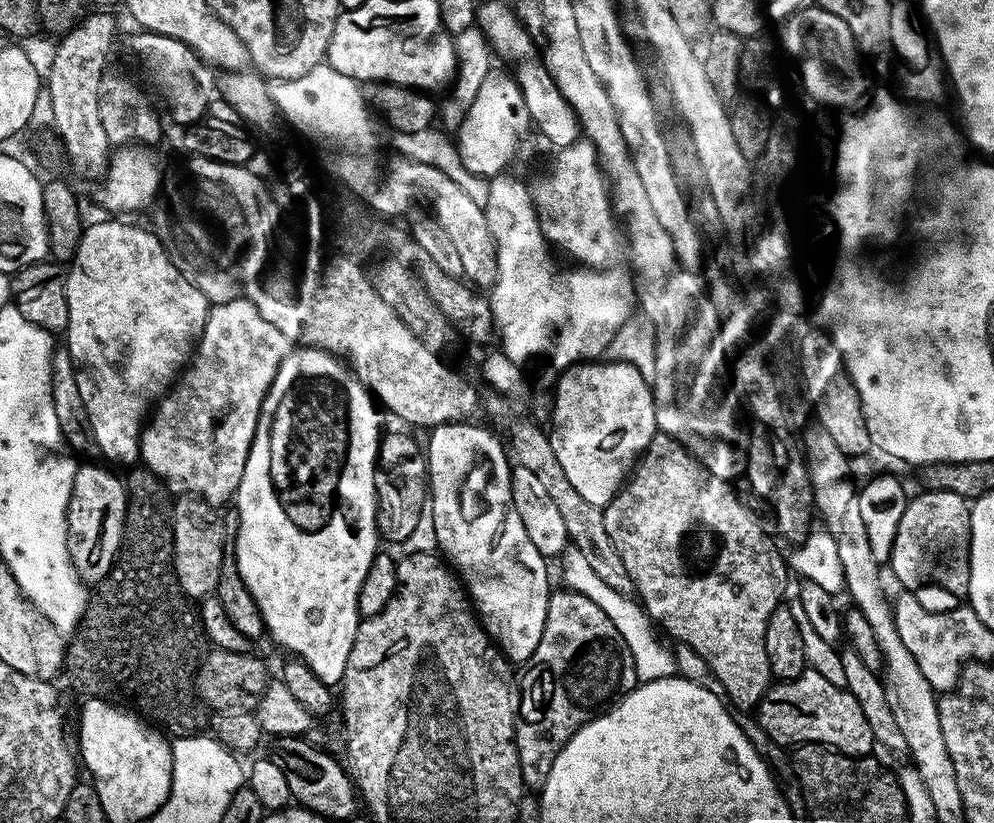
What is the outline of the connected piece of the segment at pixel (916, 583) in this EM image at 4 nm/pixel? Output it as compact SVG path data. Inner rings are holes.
M920 490L916 497L909 499L904 505L900 521L896 523L892 553L887 563L892 567L896 580L904 590L920 590L923 584L937 580L952 596L968 595L968 558L969 540L971 538L971 514L969 501L958 494L950 494L946 490Z

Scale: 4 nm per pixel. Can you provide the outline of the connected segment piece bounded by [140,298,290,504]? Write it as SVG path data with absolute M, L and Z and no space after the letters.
M246 299L231 300L221 304L212 304L208 309L206 326L204 333L200 335L200 342L196 346L196 351L190 363L179 373L178 379L168 389L166 395L155 405L150 419L145 423L144 430L140 434L140 460L143 467L153 472L159 480L168 487L169 493L180 496L201 496L208 504L224 504L233 499L242 482L242 470L246 470L246 458L250 454L250 446L254 442L254 430L258 426L258 418L262 410L262 402L278 374L278 366L288 356L290 351L290 342L278 326L270 326L267 315L258 314L258 306L254 302Z

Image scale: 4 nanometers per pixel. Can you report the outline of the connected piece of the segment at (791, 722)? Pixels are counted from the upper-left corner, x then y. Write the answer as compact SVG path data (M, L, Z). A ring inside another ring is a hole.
M805 670L798 678L793 680L782 680L773 683L760 703L754 709L756 721L774 738L774 742L785 746L795 746L798 744L827 744L838 752L845 752L847 756L867 756L873 751L874 741L870 722L866 722L866 714L862 714L862 706L850 694L847 688L834 686L834 682L826 682L822 674Z

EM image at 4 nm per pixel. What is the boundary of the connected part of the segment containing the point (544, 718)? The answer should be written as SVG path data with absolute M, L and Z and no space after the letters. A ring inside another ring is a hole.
M553 591L549 595L546 622L542 638L538 642L538 650L534 650L530 663L525 667L529 668L525 670L524 676L522 672L518 680L520 710L516 726L516 753L524 786L528 790L543 788L550 774L550 766L554 766L554 758L558 758L574 733L589 724L595 716L608 711L638 683L636 659L632 656L630 646L626 646L626 638L618 634L614 622L610 622L602 606L590 602L586 594L559 591Z

